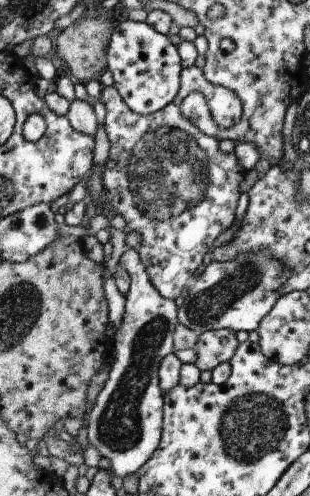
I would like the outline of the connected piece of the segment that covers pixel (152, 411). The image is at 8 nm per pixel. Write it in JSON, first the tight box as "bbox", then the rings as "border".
{"bbox":[87,249,180,478],"border":[[[129,249],[125,254],[121,256],[121,263],[124,264],[125,268],[129,270],[132,276],[132,283],[129,289],[129,292],[126,294],[126,313],[124,316],[123,325],[120,326],[118,333],[116,334],[116,350],[115,350],[115,362],[111,364],[110,372],[108,374],[108,379],[106,380],[104,387],[100,391],[99,395],[96,398],[95,405],[93,409],[89,412],[89,427],[87,438],[89,443],[93,444],[99,449],[99,452],[105,457],[108,458],[111,462],[111,470],[116,476],[125,478],[129,474],[135,474],[138,470],[148,464],[149,459],[155,454],[155,451],[159,448],[163,427],[164,427],[164,406],[165,406],[165,397],[160,381],[160,368],[162,365],[162,360],[165,360],[167,355],[170,355],[174,352],[174,336],[177,330],[177,325],[180,324],[178,319],[178,307],[175,304],[174,299],[165,298],[151,282],[149,273],[141,260],[139,251]]]}

